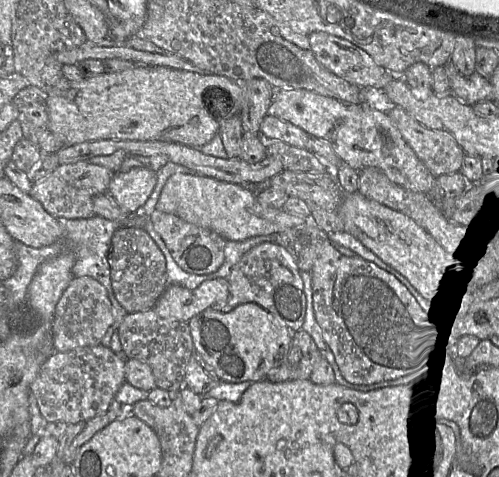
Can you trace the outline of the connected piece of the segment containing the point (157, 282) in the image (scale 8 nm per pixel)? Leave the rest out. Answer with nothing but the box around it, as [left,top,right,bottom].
[110,227,168,314]

